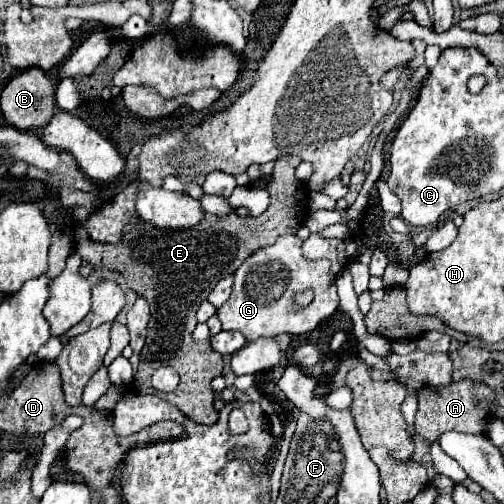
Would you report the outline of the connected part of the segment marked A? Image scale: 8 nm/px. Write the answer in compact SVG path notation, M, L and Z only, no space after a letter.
M472 379L452 381L450 385L426 385L418 395L418 411L414 419L414 433L422 437L428 445L438 441L438 435L446 431L460 431L470 435L484 435L488 431L490 405L494 403L494 389L486 383L478 383Z

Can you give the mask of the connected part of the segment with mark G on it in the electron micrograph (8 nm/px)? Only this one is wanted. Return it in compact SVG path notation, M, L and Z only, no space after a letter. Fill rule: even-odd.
M280 235L274 245L260 247L252 253L234 273L232 295L216 311L222 321L222 329L240 331L248 341L270 335L280 337L282 333L302 335L316 329L316 325L330 317L338 309L336 277L330 273L330 261L306 259L302 255L302 239L298 235ZM314 289L314 301L300 311L292 311L290 303L298 291Z

